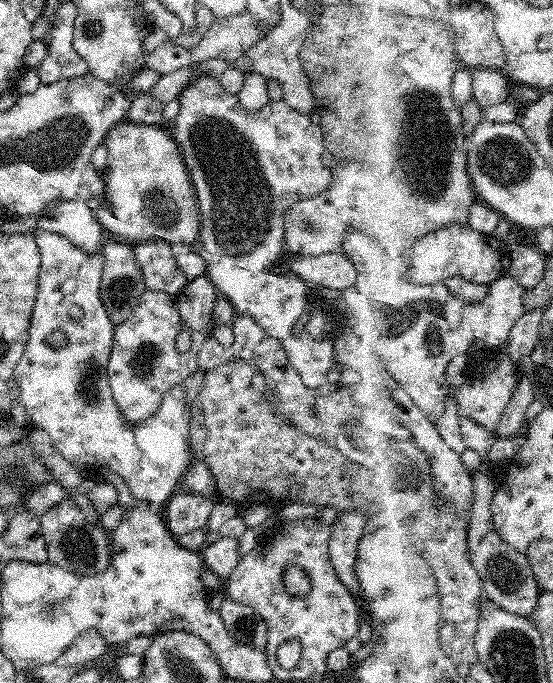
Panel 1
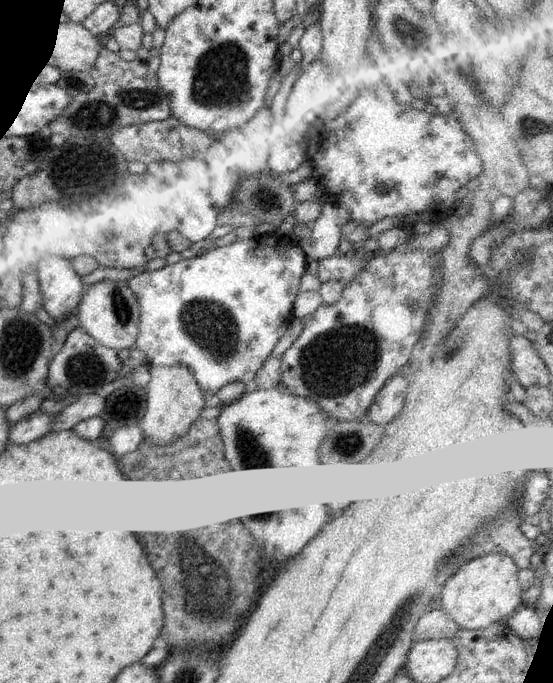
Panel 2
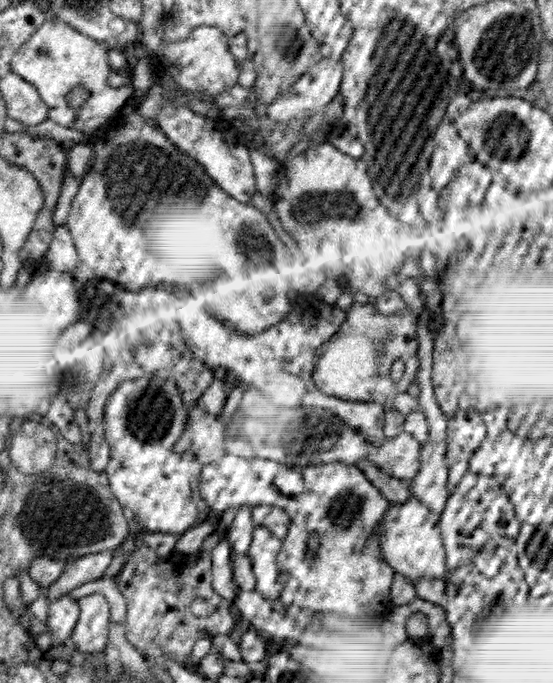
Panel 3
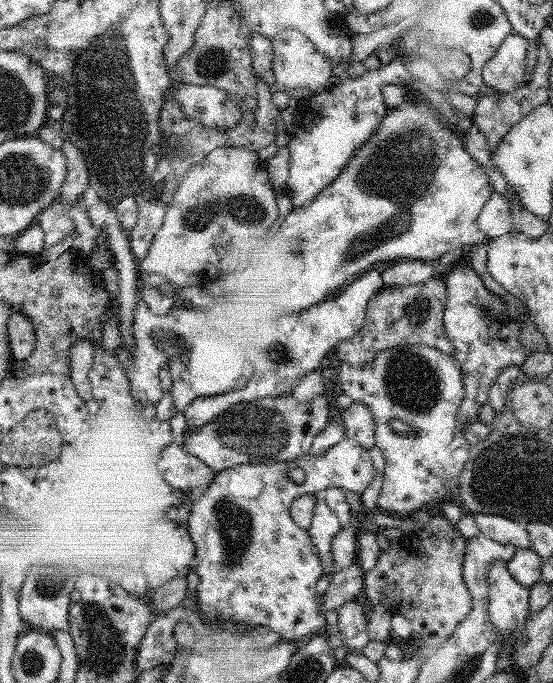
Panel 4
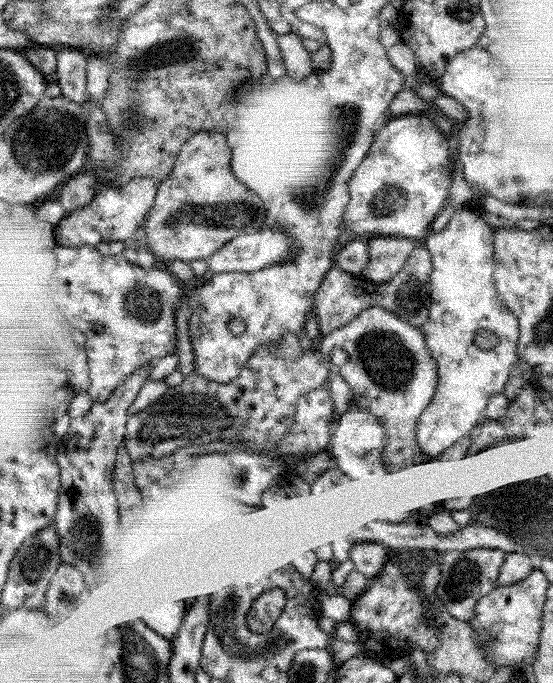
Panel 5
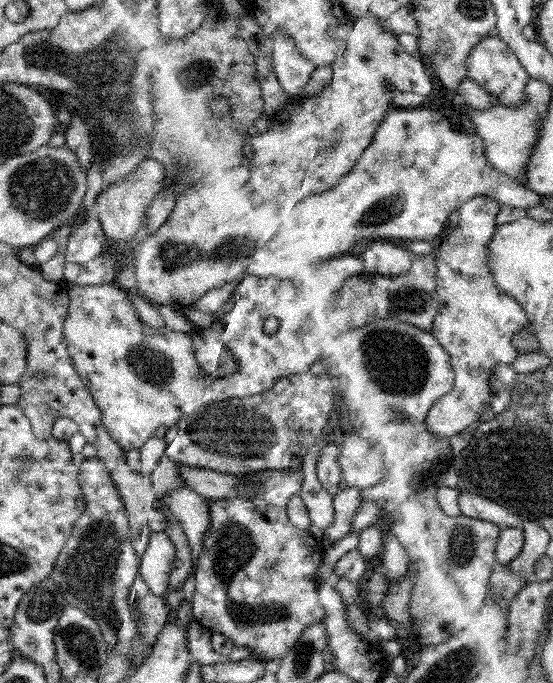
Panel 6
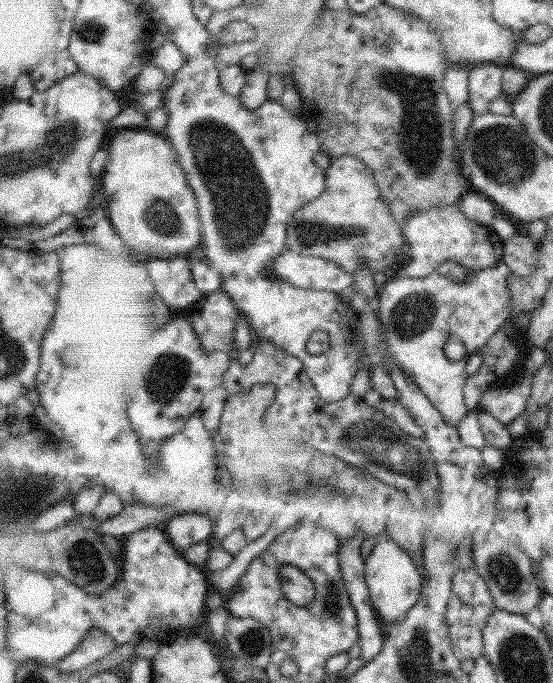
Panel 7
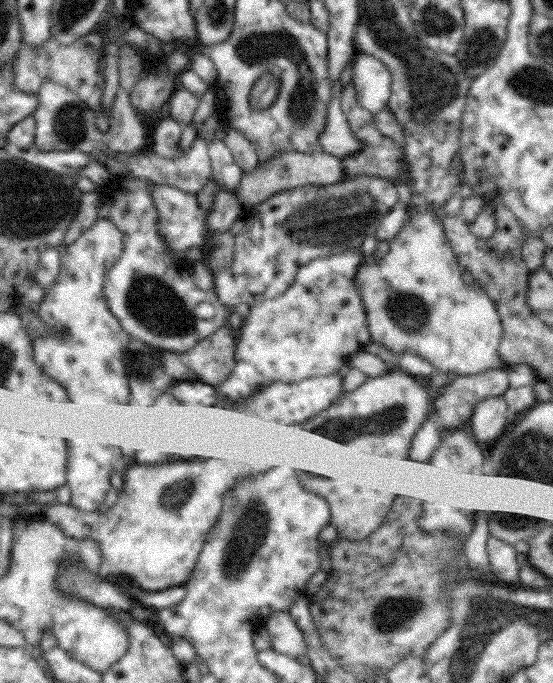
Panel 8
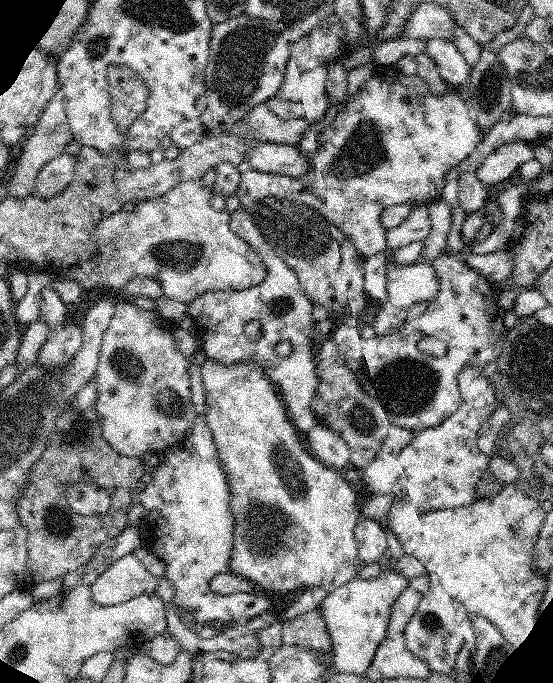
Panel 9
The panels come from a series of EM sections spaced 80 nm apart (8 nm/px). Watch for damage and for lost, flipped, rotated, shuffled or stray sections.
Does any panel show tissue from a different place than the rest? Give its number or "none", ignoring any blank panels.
2

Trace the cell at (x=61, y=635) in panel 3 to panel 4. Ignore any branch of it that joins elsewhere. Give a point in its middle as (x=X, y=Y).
(x=525, y=564)

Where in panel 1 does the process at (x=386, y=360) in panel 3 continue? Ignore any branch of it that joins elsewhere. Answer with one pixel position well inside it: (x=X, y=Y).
(x=418, y=329)

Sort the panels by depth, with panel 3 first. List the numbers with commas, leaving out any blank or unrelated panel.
3, 4, 9, 6, 8, 5, 7, 1

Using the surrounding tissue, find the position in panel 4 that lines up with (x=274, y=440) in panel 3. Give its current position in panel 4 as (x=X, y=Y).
(x=295, y=429)

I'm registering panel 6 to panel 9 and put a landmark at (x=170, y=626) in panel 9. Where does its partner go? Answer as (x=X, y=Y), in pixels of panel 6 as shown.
(x=370, y=20)

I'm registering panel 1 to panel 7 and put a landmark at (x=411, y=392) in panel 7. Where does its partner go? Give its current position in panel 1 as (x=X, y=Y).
(x=389, y=393)

